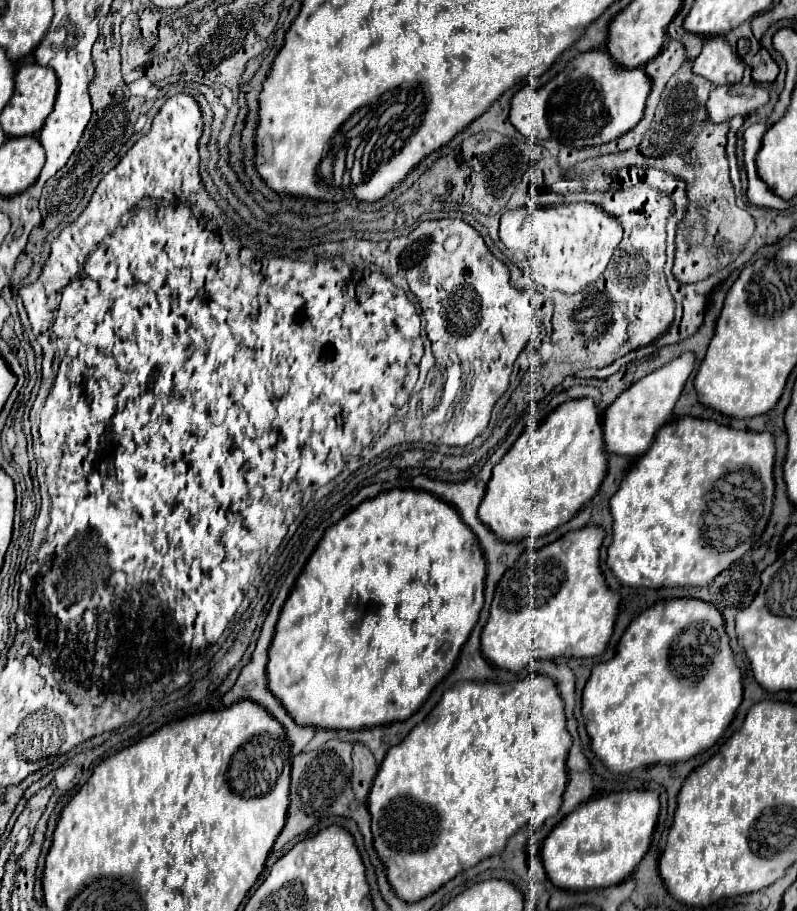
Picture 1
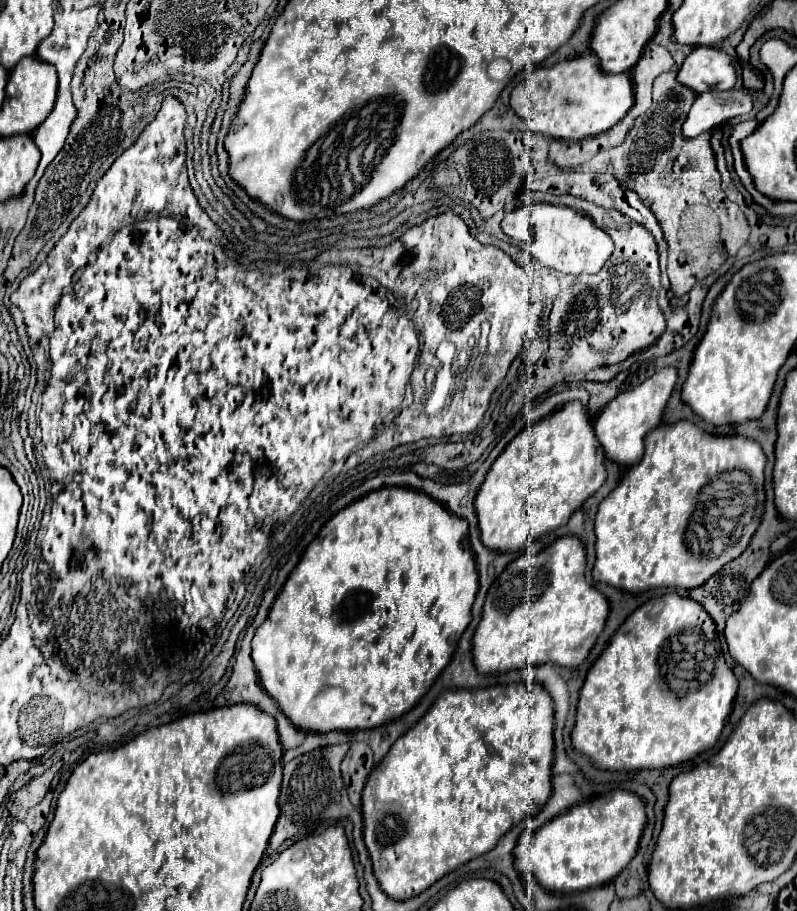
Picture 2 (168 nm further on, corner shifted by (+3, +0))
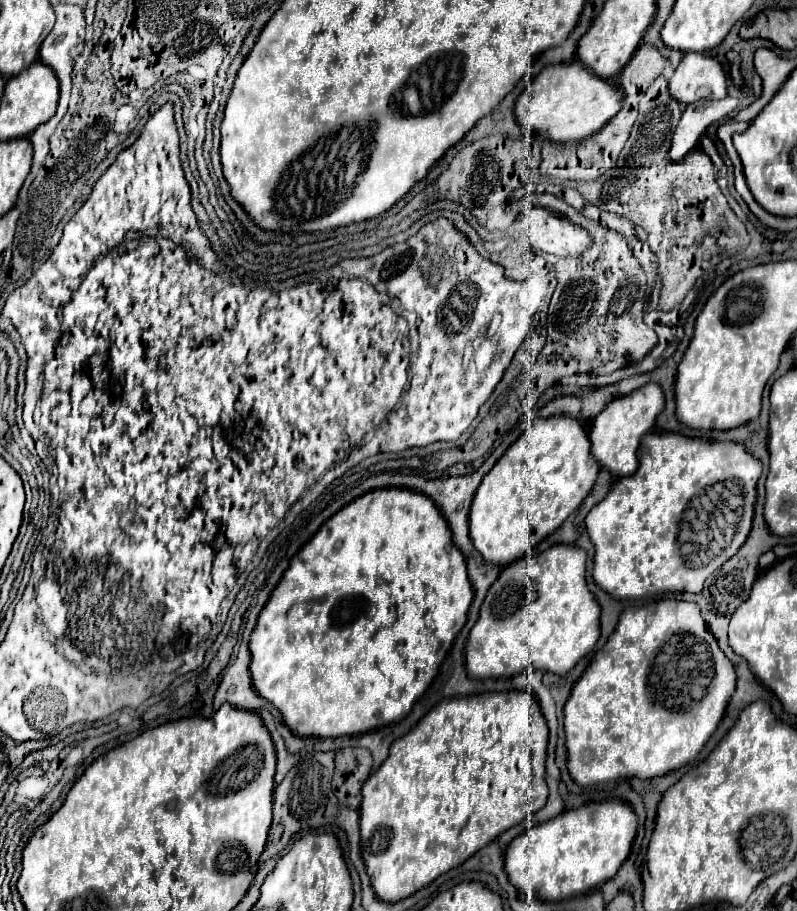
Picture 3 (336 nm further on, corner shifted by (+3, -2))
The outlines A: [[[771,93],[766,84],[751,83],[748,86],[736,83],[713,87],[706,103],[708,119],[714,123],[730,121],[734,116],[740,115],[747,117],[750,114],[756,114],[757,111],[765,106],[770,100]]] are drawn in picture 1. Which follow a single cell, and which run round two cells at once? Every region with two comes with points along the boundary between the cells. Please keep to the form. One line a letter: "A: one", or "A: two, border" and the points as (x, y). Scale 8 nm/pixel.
A: one

